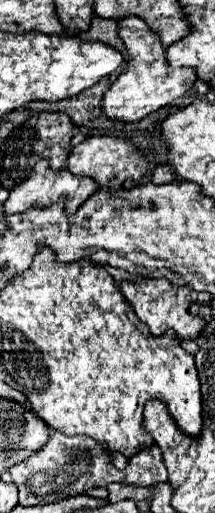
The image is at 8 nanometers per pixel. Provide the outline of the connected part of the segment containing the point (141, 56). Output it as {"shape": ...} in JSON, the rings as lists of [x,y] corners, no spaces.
{"shape":[[[128,16],[120,20],[118,36],[122,38],[128,50],[128,62],[126,68],[116,78],[116,82],[112,82],[102,96],[102,112],[106,118],[120,120],[120,122],[138,122],[144,116],[168,106],[172,100],[184,96],[196,82],[194,70],[168,66],[158,36],[150,34],[150,28],[144,22],[140,22],[140,18]]]}

